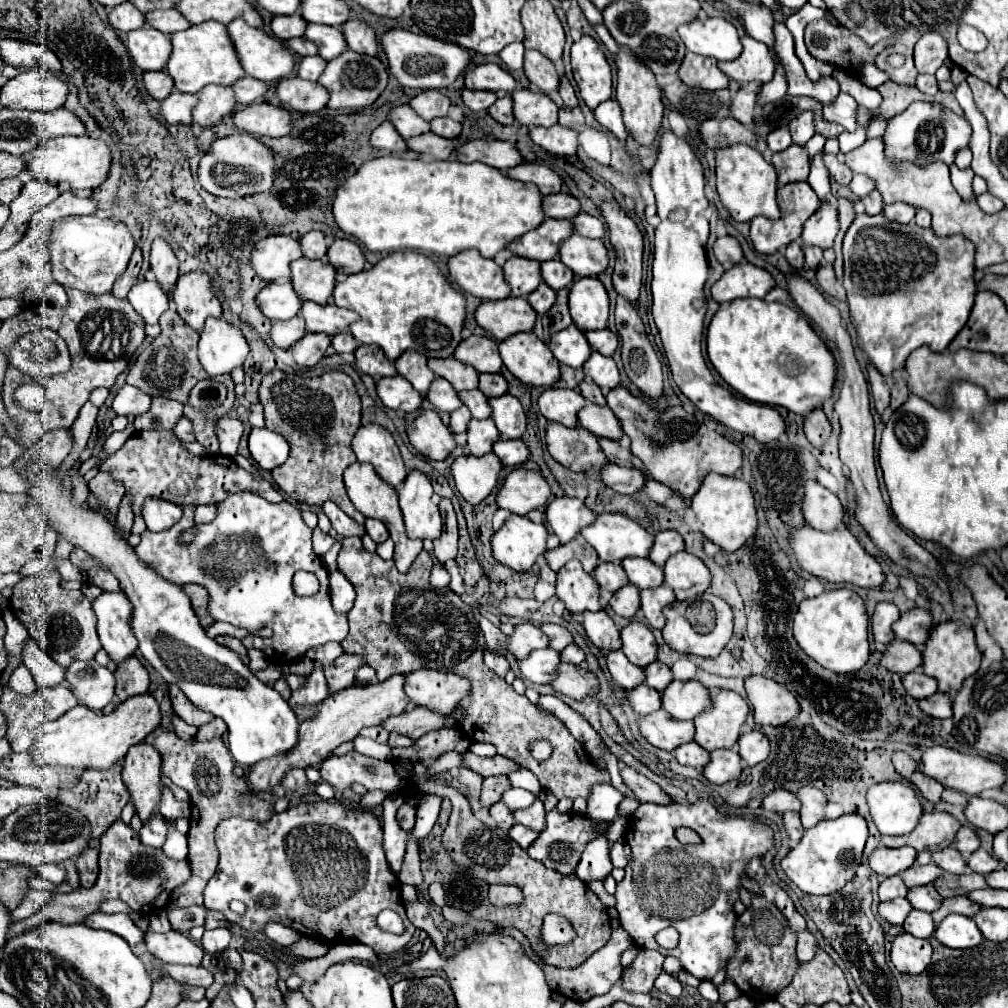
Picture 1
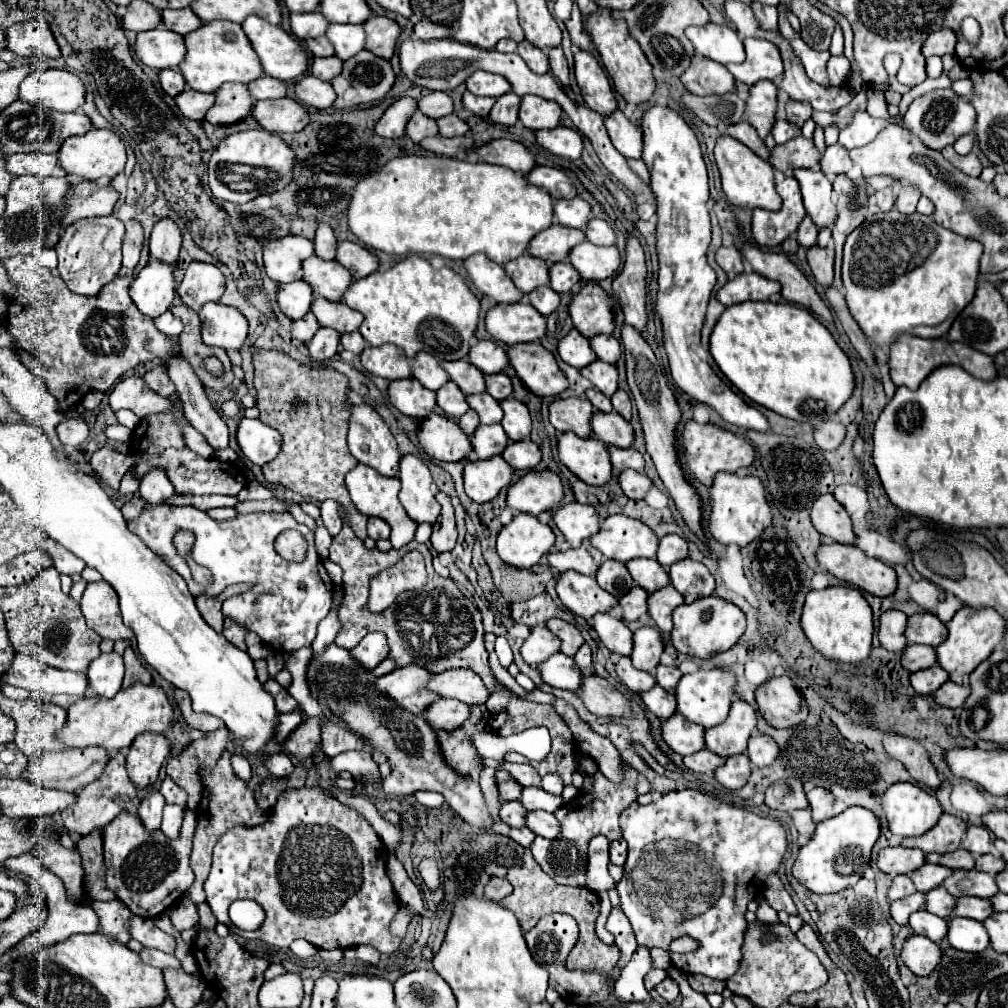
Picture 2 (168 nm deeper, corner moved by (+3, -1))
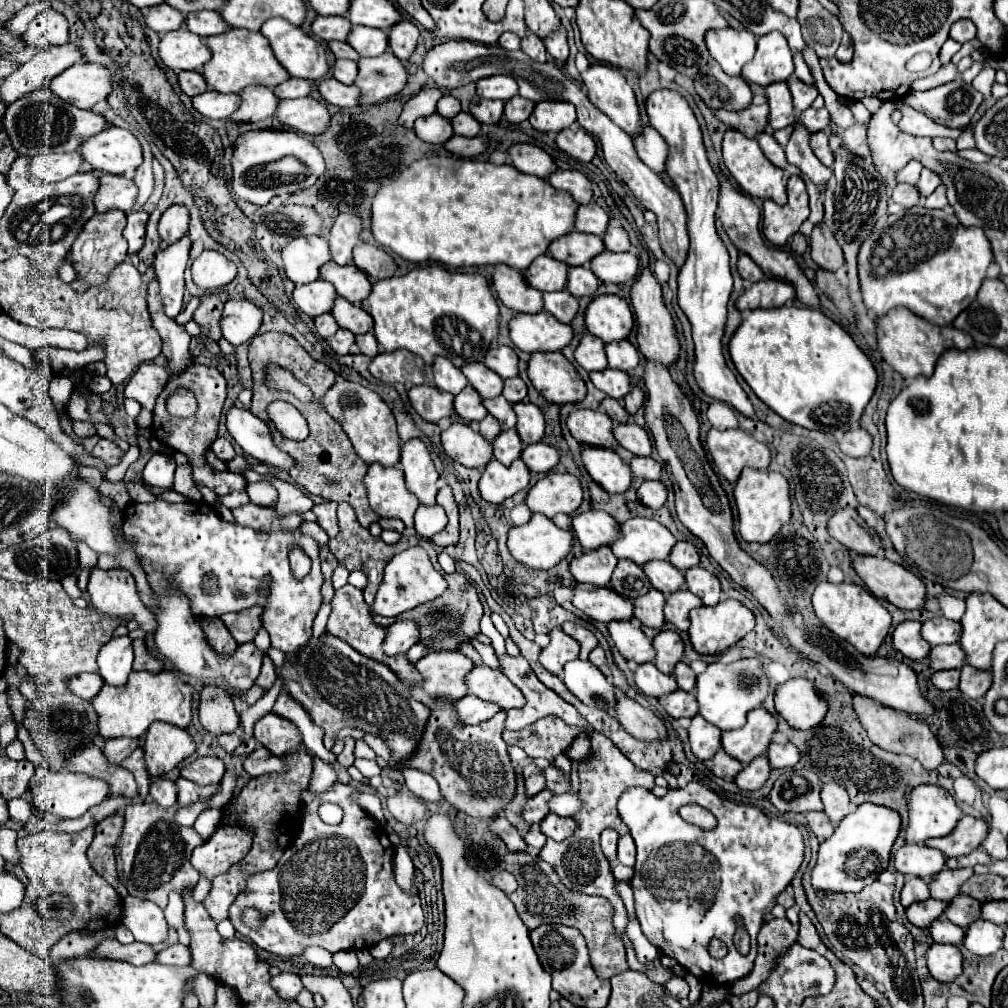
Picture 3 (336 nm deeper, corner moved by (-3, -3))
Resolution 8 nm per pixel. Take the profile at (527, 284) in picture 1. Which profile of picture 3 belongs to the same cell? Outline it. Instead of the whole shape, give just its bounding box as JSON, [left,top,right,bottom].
[526,255,568,291]

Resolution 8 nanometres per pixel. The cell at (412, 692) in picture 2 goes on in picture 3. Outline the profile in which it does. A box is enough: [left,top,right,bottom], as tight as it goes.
[416,651,474,703]

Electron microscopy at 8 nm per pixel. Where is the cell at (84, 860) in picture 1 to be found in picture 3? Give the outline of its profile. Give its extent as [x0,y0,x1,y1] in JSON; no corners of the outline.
[88,813,128,897]

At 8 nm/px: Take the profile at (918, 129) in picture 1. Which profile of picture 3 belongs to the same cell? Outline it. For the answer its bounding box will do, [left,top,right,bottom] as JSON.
[904,79,984,127]

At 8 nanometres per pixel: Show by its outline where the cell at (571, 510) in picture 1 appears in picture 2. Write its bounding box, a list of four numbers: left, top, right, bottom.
[552,501,600,547]

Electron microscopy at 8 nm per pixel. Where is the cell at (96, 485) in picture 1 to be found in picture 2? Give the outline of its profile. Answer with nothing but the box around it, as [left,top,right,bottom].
[90,447,140,491]

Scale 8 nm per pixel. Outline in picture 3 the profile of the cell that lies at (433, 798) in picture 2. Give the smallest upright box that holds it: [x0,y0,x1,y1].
[402,769,442,801]

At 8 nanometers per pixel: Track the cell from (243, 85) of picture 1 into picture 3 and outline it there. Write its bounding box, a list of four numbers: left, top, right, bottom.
[274,79,314,99]

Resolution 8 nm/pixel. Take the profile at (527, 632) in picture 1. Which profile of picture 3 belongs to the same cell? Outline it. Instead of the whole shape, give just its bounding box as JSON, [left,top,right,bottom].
[540,627,580,675]

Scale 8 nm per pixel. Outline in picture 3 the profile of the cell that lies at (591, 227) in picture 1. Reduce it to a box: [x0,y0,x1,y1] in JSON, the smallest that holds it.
[604,225,630,251]

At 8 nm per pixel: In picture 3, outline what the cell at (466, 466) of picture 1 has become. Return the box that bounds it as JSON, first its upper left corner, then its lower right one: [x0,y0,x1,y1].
[480,459,530,503]

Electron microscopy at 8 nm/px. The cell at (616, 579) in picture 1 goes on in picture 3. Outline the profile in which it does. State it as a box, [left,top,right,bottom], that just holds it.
[610,559,652,599]

